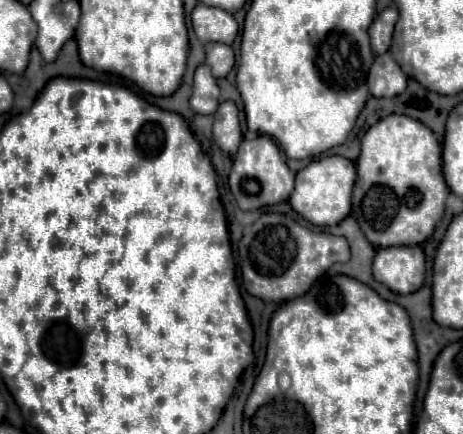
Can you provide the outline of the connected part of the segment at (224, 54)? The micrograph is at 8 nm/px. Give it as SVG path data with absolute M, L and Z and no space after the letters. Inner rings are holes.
M207 43L205 47L207 59L205 63L211 67L215 77L225 77L235 63L235 55L233 49L229 45L221 45L221 43Z

